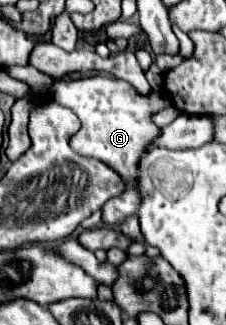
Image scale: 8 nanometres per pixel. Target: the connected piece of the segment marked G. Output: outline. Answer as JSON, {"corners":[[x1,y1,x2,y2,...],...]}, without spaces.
{"corners":[[105,74,79,80,55,80,49,86,49,94,61,106,71,108,83,124,81,130,71,138,71,148,81,156,91,156,107,166,113,166,113,170,125,174,125,178,135,178,141,150,145,150,145,146,157,138,157,132,161,132,149,122,149,114,153,114,153,110,171,106,169,98,159,90,149,94,149,98,139,98,139,94,133,92,125,80]]}

